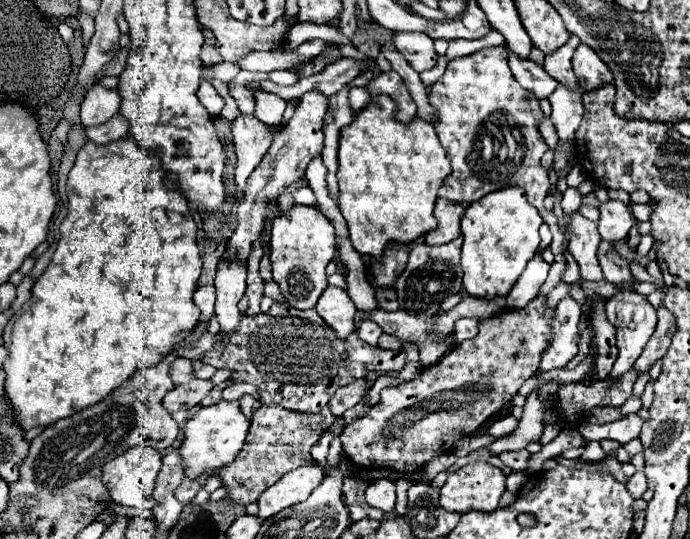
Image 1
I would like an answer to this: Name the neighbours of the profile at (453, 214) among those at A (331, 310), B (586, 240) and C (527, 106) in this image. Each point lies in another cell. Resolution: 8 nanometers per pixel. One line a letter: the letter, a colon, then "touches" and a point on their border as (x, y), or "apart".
A: apart
B: apart
C: touches (450, 199)

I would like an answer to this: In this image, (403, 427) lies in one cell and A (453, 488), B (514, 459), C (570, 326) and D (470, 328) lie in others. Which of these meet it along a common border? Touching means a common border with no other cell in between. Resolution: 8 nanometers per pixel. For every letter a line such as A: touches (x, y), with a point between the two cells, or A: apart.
A: apart
B: apart
C: touches (549, 341)
D: touches (472, 337)

